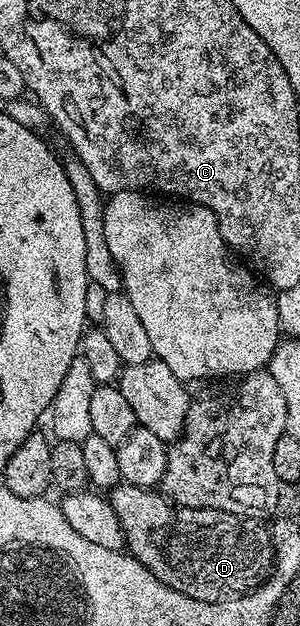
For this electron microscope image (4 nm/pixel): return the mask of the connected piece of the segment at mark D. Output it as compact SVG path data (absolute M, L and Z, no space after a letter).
M120 484L110 491L109 501L123 529L125 546L130 554L134 556L142 566L149 568L149 572L153 572L153 576L157 576L157 580L161 580L169 588L173 588L177 592L181 592L190 598L196 598L202 602L222 602L224 598L238 598L244 594L250 594L251 591L256 590L262 582L267 581L267 577L271 575L271 571L276 563L275 544L271 540L271 530L268 529L268 527L263 527L266 525L264 525L262 521L253 518L239 518L235 514L226 514L220 510L190 510L188 506L176 506L174 502L168 500L162 493L156 492L154 489L146 486Z

